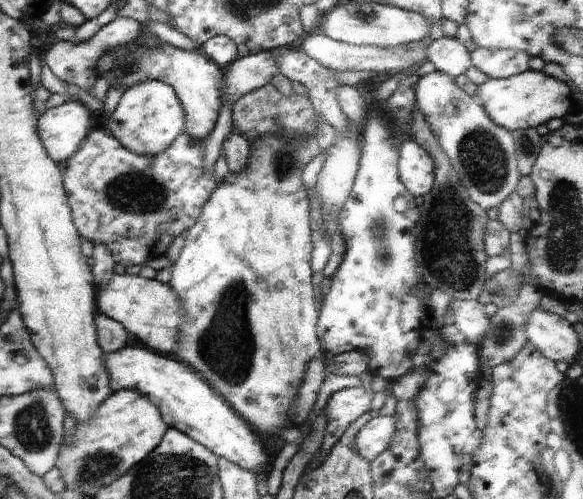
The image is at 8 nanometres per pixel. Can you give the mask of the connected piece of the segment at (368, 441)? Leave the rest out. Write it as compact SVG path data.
M376 414L356 437L356 451L371 462L388 449L396 431L396 418Z

